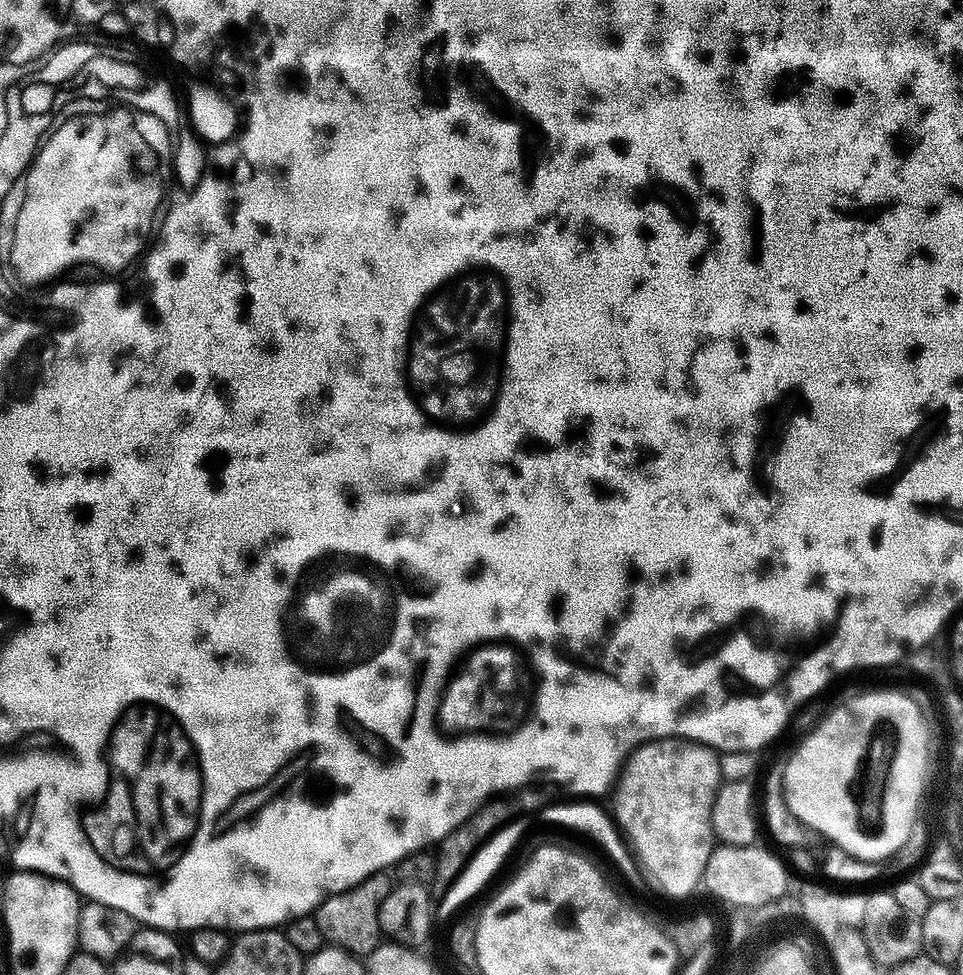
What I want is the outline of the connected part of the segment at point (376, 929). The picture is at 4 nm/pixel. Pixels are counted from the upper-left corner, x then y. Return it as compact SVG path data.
M377 874L366 878L362 882L355 884L350 890L342 890L330 898L326 898L315 910L315 918L318 922L318 930L322 930L325 941L331 947L341 948L344 952L349 952L357 958L366 958L382 943L382 933L380 931L380 907L394 884L391 879L387 880L387 875Z

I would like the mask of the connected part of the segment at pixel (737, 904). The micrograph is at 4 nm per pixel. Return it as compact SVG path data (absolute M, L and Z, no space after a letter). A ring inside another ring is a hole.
M720 844L713 847L706 862L702 881L703 891L728 896L728 901L733 903L735 909L758 907L782 899L789 891L788 868L770 849L760 847L756 844Z

